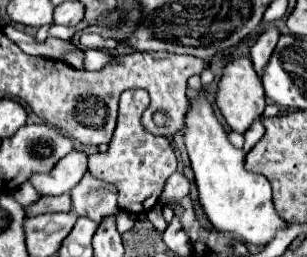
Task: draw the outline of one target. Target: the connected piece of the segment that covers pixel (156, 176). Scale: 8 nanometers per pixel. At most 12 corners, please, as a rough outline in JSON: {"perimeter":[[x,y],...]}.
{"perimeter":[[148,91],[120,95],[106,153],[88,157],[116,185],[118,207],[158,203],[176,155],[166,137],[142,129]]}

